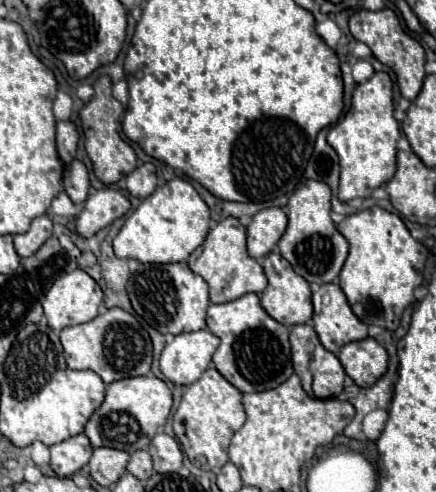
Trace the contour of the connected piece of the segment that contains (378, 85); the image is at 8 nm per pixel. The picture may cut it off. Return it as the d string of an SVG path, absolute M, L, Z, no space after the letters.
M375 73L369 81L355 87L351 109L335 127L331 127L327 135L327 143L337 151L341 165L339 201L371 197L373 189L385 185L391 175L395 175L395 153L399 137L399 123L393 117L393 83L387 73Z

